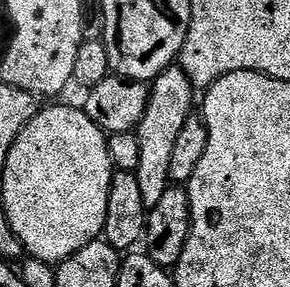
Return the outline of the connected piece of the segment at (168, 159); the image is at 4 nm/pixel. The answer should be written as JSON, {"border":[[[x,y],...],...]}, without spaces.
{"border":[[[176,64],[169,67],[163,75],[150,83],[145,116],[137,127],[141,144],[141,164],[133,172],[141,184],[141,196],[149,208],[161,204],[161,196],[165,196],[165,192],[172,185],[173,148],[177,145],[181,130],[193,116],[194,110],[191,109],[194,106],[196,109],[197,88],[182,66]]]}

